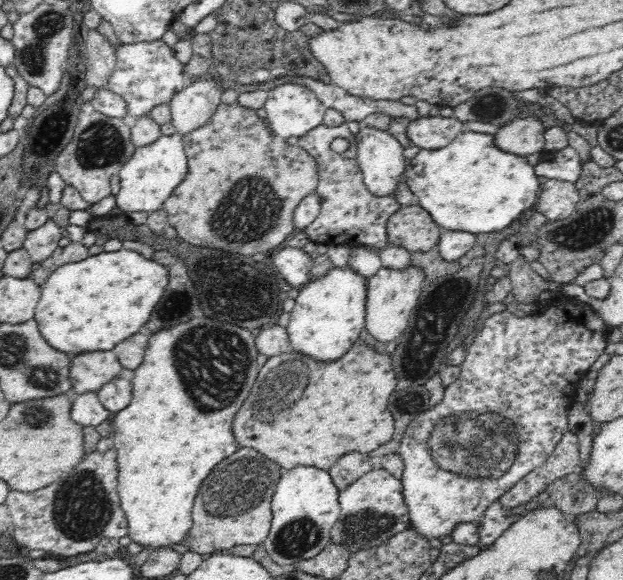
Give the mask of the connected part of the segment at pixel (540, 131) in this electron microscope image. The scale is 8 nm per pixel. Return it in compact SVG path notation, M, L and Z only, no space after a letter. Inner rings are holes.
M514 118L498 129L493 140L500 150L526 157L542 150L545 130L546 128L540 119Z

